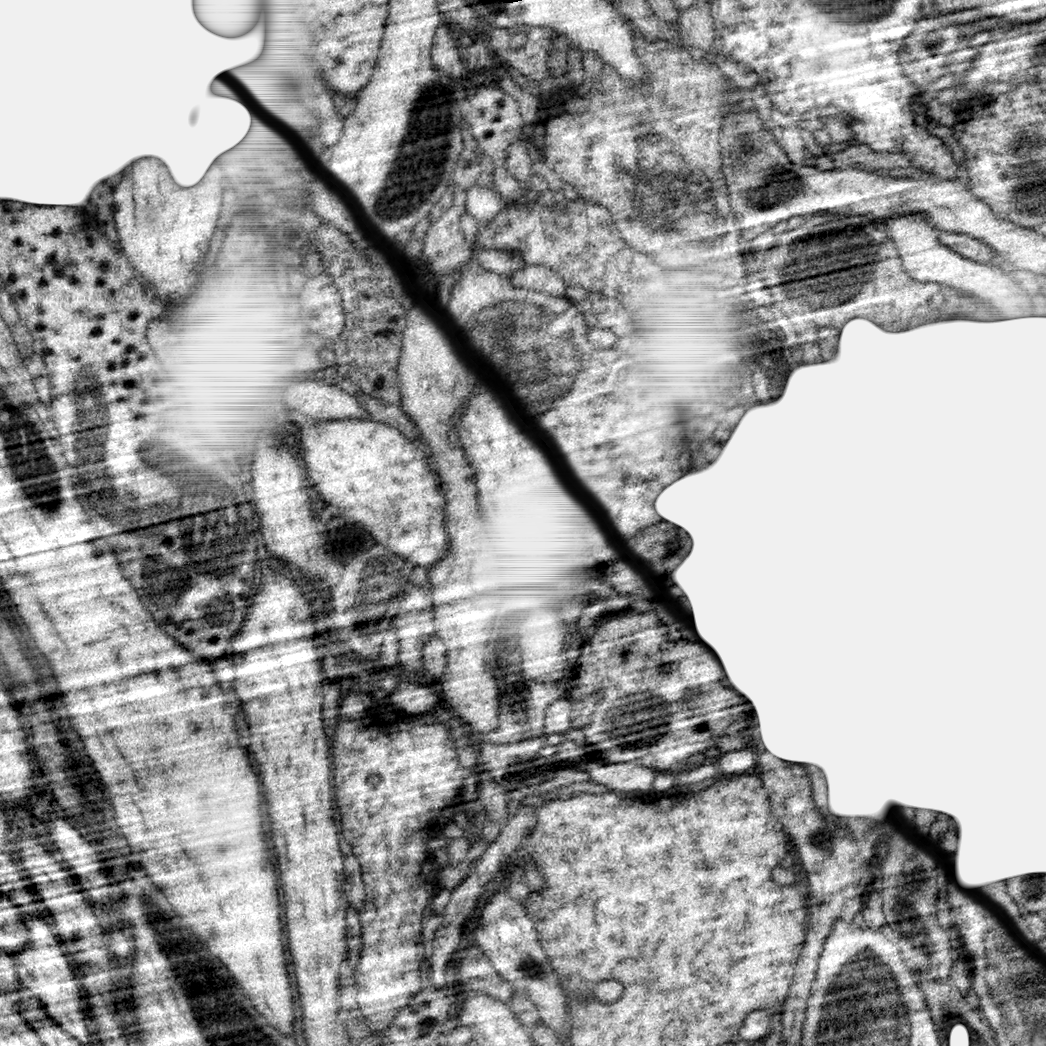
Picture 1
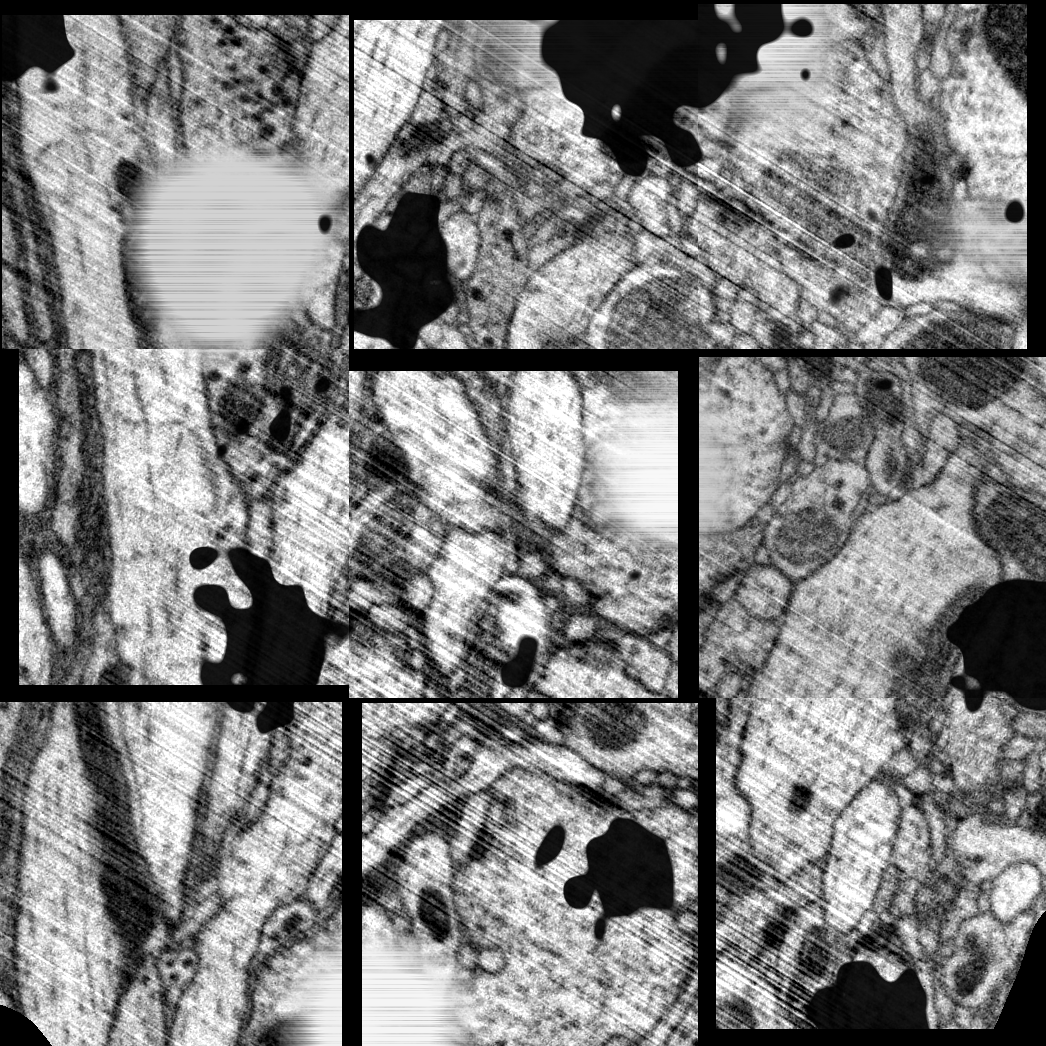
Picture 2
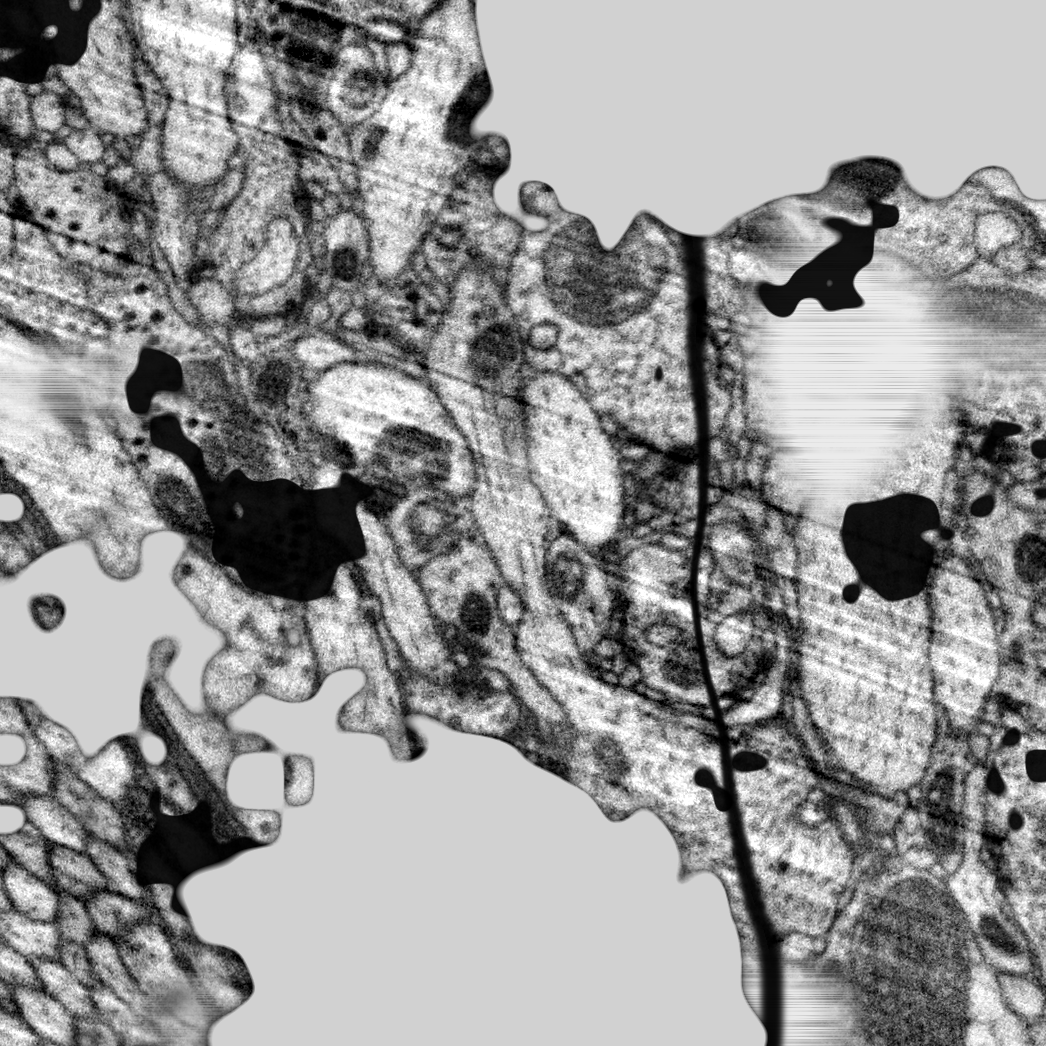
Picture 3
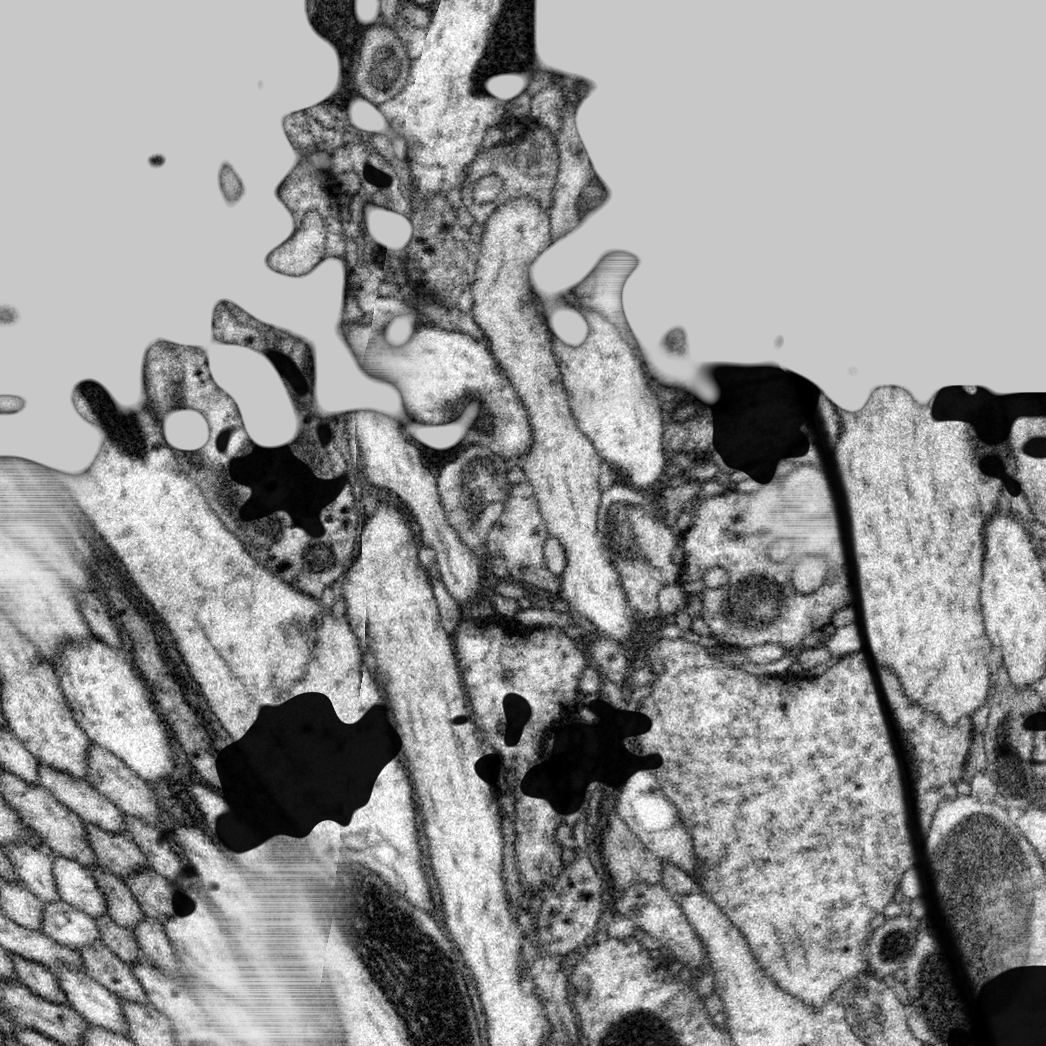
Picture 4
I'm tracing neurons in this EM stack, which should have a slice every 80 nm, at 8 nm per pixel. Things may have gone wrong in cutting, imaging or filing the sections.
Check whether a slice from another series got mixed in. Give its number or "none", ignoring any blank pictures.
none

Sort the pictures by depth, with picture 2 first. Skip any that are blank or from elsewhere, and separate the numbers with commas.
2, 1, 4, 3

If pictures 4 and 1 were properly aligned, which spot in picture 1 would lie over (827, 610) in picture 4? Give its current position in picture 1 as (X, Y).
(709, 733)

